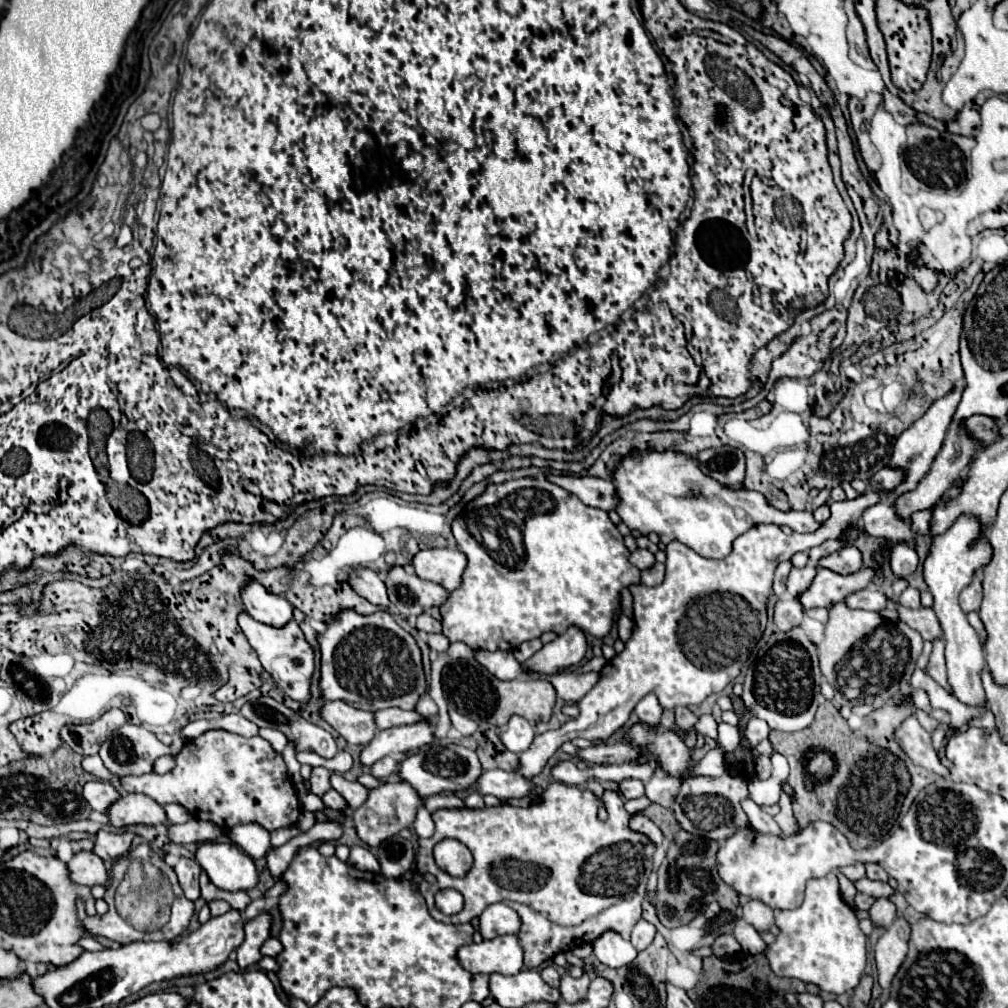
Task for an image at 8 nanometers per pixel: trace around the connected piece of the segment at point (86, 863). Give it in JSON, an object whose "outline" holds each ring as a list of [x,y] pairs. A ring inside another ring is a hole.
{"outline":[[[79,852],[73,856],[73,860],[67,864],[69,876],[77,884],[85,886],[105,886],[109,882],[109,872],[101,858],[97,858],[93,852]]]}

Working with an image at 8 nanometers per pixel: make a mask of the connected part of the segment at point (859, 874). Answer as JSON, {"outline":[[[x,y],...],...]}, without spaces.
{"outline":[[[853,864],[853,866],[845,866],[841,872],[843,872],[851,882],[857,882],[857,880],[861,880],[861,878],[865,876],[865,866],[863,866],[863,864]]]}

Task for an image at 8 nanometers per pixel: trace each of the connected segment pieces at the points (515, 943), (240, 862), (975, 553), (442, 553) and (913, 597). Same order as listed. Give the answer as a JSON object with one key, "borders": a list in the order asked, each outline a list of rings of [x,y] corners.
{"borders":[[[[499,936],[481,944],[469,944],[457,956],[461,966],[475,974],[517,974],[523,968],[523,948],[517,936]]],[[[199,844],[197,862],[221,890],[251,890],[259,882],[255,860],[235,844]]],[[[961,514],[951,524],[949,530],[933,536],[929,554],[923,562],[923,578],[929,592],[935,598],[933,610],[945,632],[945,660],[947,660],[949,684],[953,686],[953,694],[969,706],[985,706],[985,692],[983,692],[981,676],[979,676],[985,666],[985,656],[983,656],[983,644],[977,632],[967,622],[963,610],[959,608],[957,598],[959,598],[959,592],[971,584],[973,574],[991,562],[993,548],[987,538],[989,538],[989,528],[985,528],[977,516]]],[[[429,548],[417,552],[411,566],[419,578],[441,584],[445,590],[453,592],[461,586],[467,558],[457,548]]],[[[907,588],[901,596],[899,596],[899,600],[897,600],[901,606],[905,606],[905,608],[921,608],[921,598],[919,598],[919,590],[915,590],[915,588]]]]}

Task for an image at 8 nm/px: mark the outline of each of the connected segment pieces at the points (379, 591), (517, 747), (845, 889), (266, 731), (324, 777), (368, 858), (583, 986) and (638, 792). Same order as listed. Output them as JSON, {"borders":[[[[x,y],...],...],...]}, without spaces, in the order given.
{"borders":[[[[369,568],[353,570],[351,576],[349,576],[349,584],[353,586],[353,590],[357,590],[357,594],[367,598],[371,604],[381,606],[381,608],[389,606],[385,582],[379,578],[377,572],[373,572]]],[[[513,716],[509,720],[509,724],[505,726],[505,730],[499,734],[499,738],[501,738],[501,742],[505,744],[507,750],[521,754],[531,746],[531,742],[535,738],[535,730],[525,718]]],[[[839,874],[839,882],[841,882],[841,896],[843,896],[843,900],[845,900],[849,906],[855,908],[855,904],[853,904],[853,898],[855,898],[855,894],[857,894],[855,886],[853,886],[843,874]]],[[[261,728],[261,736],[263,736],[265,740],[269,740],[271,746],[273,746],[277,752],[283,752],[283,748],[285,748],[285,744],[287,744],[287,738],[285,738],[283,732],[279,732],[279,730],[275,730],[275,728]]],[[[313,768],[313,774],[311,774],[309,782],[311,782],[311,792],[315,796],[321,798],[325,792],[331,790],[329,776],[331,776],[331,770],[327,770],[327,768]]],[[[353,846],[353,848],[351,848],[351,856],[349,856],[347,864],[357,866],[359,870],[379,872],[379,862],[377,862],[377,858],[375,858],[367,848],[361,848],[361,846]]],[[[567,972],[561,976],[561,998],[567,1004],[575,1004],[581,998],[585,998],[587,994],[587,986],[589,986],[589,976],[583,974],[581,978],[571,978]]],[[[629,780],[629,782],[621,782],[621,784],[619,784],[619,792],[621,792],[627,800],[631,800],[631,798],[641,798],[641,796],[645,796],[645,786],[643,786],[643,782],[639,782],[639,780]]]]}

